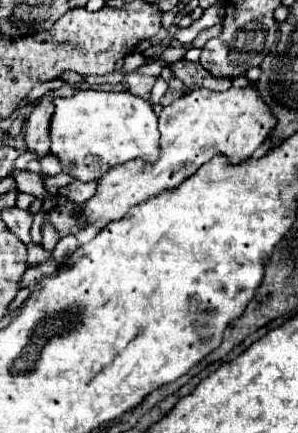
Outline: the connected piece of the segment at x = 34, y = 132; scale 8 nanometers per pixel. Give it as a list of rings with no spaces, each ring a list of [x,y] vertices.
[[[64,85],[56,91],[50,91],[48,95],[44,95],[38,105],[34,107],[34,111],[28,117],[26,129],[24,129],[24,143],[26,149],[36,153],[38,157],[48,155],[50,149],[50,135],[48,135],[48,121],[52,117],[52,99],[54,97],[62,97],[62,95],[72,95],[74,89],[70,85]]]

